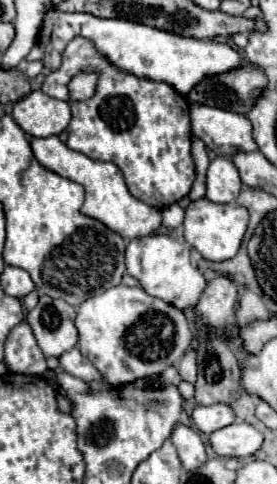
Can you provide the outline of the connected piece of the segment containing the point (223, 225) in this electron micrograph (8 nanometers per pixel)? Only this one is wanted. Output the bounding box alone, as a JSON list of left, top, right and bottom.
[183,197,249,261]

